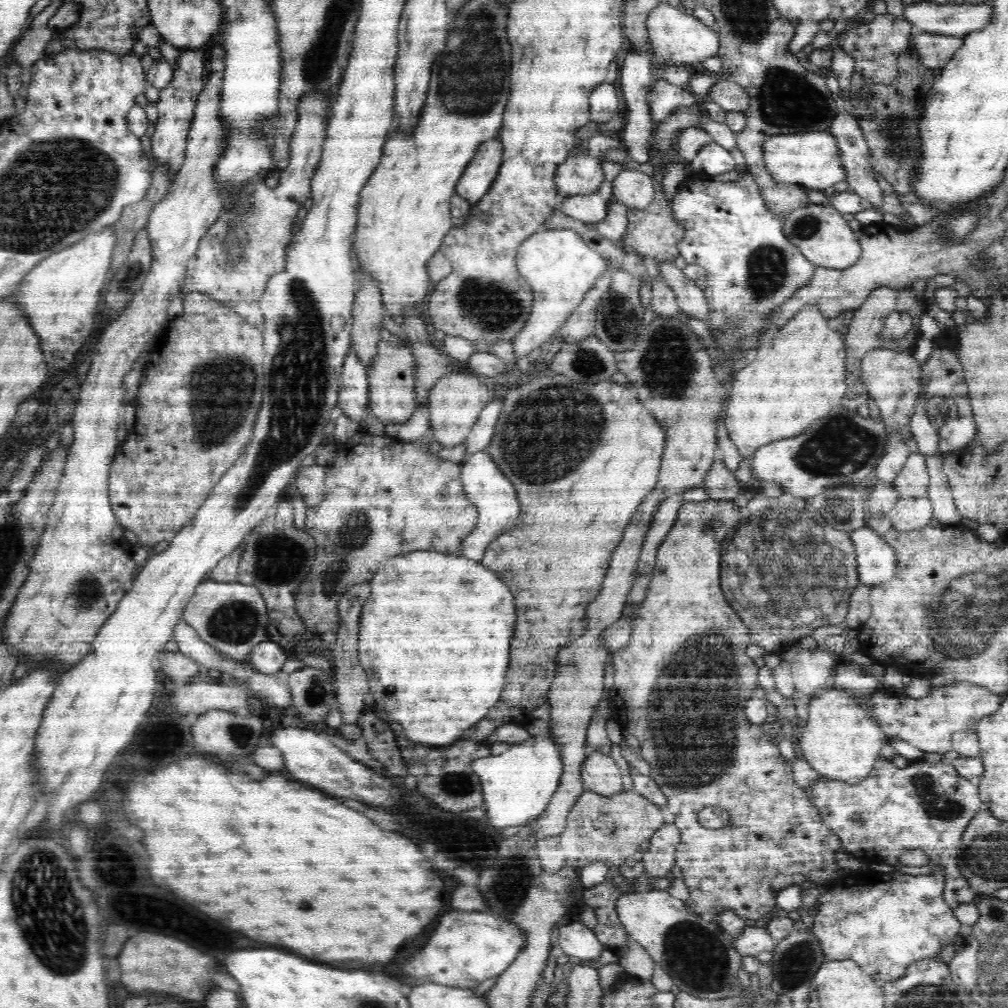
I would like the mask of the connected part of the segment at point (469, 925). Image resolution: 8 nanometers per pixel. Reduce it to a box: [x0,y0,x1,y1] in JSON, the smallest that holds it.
[400,911,526,988]

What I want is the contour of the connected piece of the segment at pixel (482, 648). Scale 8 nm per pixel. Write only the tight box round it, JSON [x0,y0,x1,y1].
[358,551,516,746]

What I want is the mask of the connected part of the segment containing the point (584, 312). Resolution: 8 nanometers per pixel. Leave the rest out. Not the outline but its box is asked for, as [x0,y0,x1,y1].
[556,261,617,343]

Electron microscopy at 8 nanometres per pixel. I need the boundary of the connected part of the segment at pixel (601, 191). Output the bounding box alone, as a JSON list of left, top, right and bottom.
[559,179,613,223]

